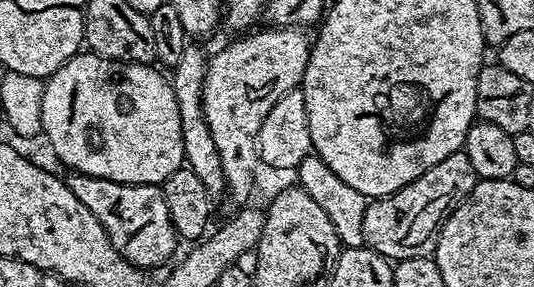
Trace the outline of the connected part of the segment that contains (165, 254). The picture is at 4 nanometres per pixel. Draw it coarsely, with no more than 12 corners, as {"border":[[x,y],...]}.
{"border":[[71,173],[67,187],[137,269],[181,243],[162,186]]}

